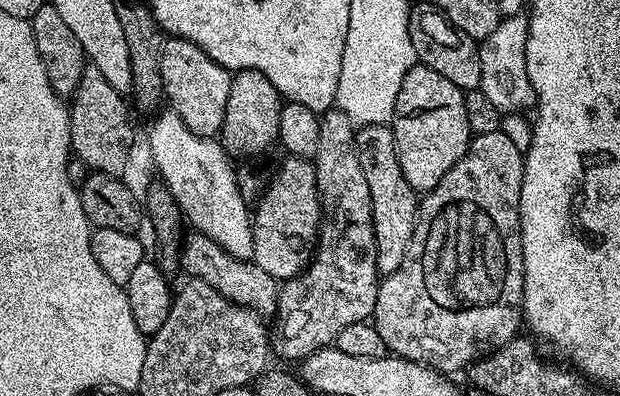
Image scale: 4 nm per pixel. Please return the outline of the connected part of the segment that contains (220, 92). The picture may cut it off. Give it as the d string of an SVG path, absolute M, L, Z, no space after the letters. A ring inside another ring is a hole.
M183 38L165 39L160 73L162 74L164 96L172 103L169 104L171 111L176 112L178 118L182 118L182 122L186 122L186 126L190 126L190 130L194 130L194 134L215 137L226 118L226 98L230 98L233 73L218 62L214 62L214 58L210 58L210 54L206 54L206 50L202 50L194 42Z

